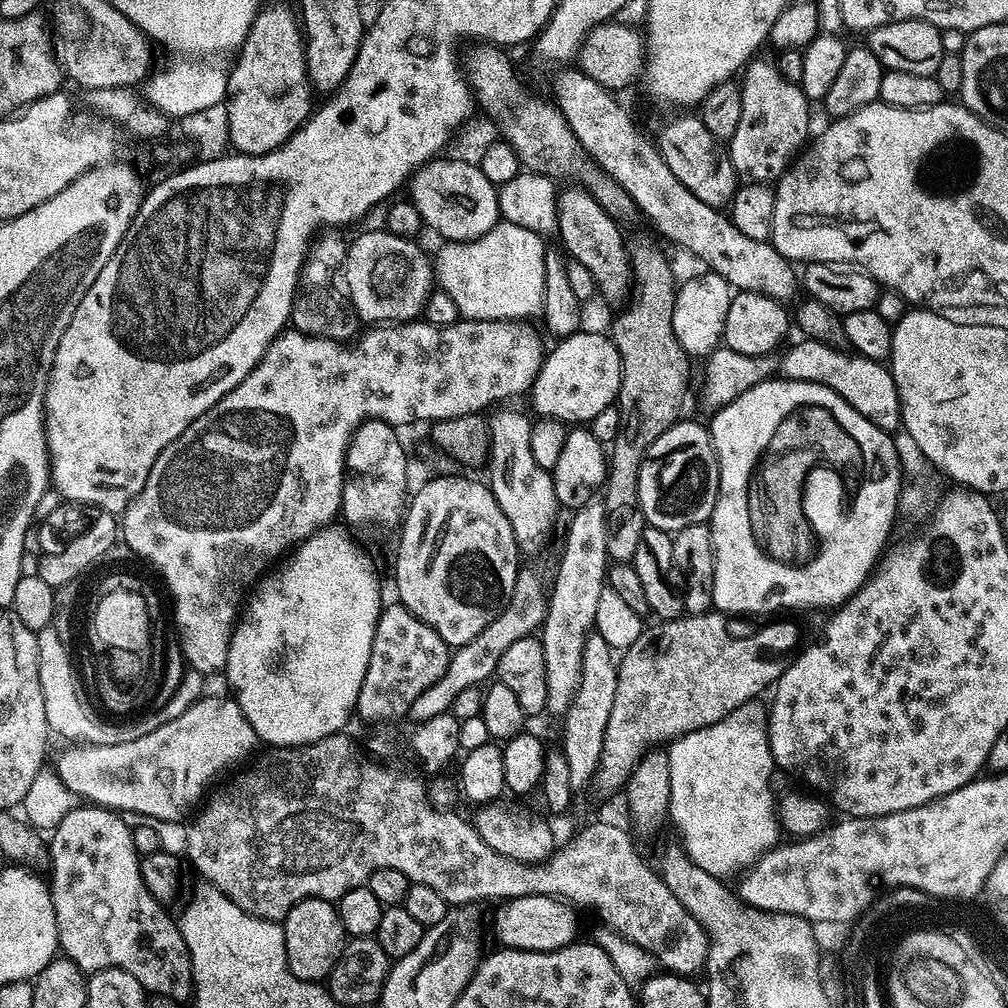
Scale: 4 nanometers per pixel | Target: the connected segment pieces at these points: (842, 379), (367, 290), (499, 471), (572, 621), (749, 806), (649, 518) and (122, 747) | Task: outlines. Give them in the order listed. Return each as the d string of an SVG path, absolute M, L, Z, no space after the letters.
M797 339L797 344L778 360L778 372L783 379L798 382L814 382L834 390L834 394L841 396L858 414L862 414L874 426L884 432L895 433L895 428L901 427L900 399L898 390L894 386L891 371L881 361L871 360L865 356L839 352L822 342Z
M387 230L364 232L356 241L348 244L348 253L344 256L342 284L348 287L347 299L356 310L361 321L367 322L412 322L424 311L426 298L434 291L434 264L415 239L403 240Z
M500 412L491 417L488 429L492 435L492 455L486 465L486 472L492 475L490 487L502 514L514 530L516 547L521 553L540 552L552 536L556 524L558 505L554 494L552 473L534 462L530 454L530 430L532 420L520 412Z
M603 503L584 504L571 513L572 521L568 524L568 533L564 536L564 553L560 556L560 565L556 568L556 577L550 580L548 612L544 615L544 623L538 632L542 646L542 654L546 658L546 698L547 711L553 712L556 718L563 717L567 712L574 694L578 690L578 682L582 678L582 650L589 632L593 631L598 610L598 597L606 586L608 574L608 551L606 550L606 518Z
M761 699L748 700L742 706L736 707L724 719L720 719L716 723L712 723L708 727L699 728L696 731L690 731L685 736L677 736L675 740L667 745L666 751L670 758L670 806L668 814L670 817L671 827L676 827L676 832L680 835L679 843L684 849L684 853L698 866L702 866L702 870L706 870L706 874L714 874L721 878L729 878L736 871L747 869L756 863L764 853L777 847L778 841L782 836L782 824L778 819L778 800L768 789L768 775L774 772L774 761L771 757L770 742L768 741L768 708L767 705L761 703Z
M687 418L672 424L670 430L666 430L666 434L662 434L662 438L658 438L658 442L654 442L654 446L648 448L638 474L638 498L645 521L651 527L669 534L682 530L682 526L694 526L711 521L719 489L720 471L716 451L712 445L711 431L705 425L703 428Z
M204 694L190 706L190 710L186 710L186 714L174 718L174 722L166 722L166 726L158 726L158 730L150 730L150 734L145 734L134 742L122 742L118 746L76 744L69 747L72 749L61 754L60 761L54 764L54 769L62 782L81 801L111 808L121 814L137 812L140 818L180 822L185 819L183 816L188 811L191 813L201 803L202 797L209 791L208 783L223 768L247 761L257 751L256 744L258 745L258 737L255 730L250 726L250 722L246 722L238 702L231 695Z

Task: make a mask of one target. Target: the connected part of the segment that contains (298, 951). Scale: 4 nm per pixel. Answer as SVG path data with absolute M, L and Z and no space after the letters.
M303 900L285 914L282 938L286 942L286 958L294 978L313 982L327 981L338 958L344 953L346 933L337 905L330 900Z

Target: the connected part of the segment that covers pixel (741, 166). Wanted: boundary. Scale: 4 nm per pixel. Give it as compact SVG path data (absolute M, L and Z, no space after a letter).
M760 59L749 60L743 69L744 80L739 81L742 118L738 118L738 130L734 130L726 148L737 177L748 182L772 182L783 176L809 139L810 102L804 91L798 84L782 78L771 59Z

